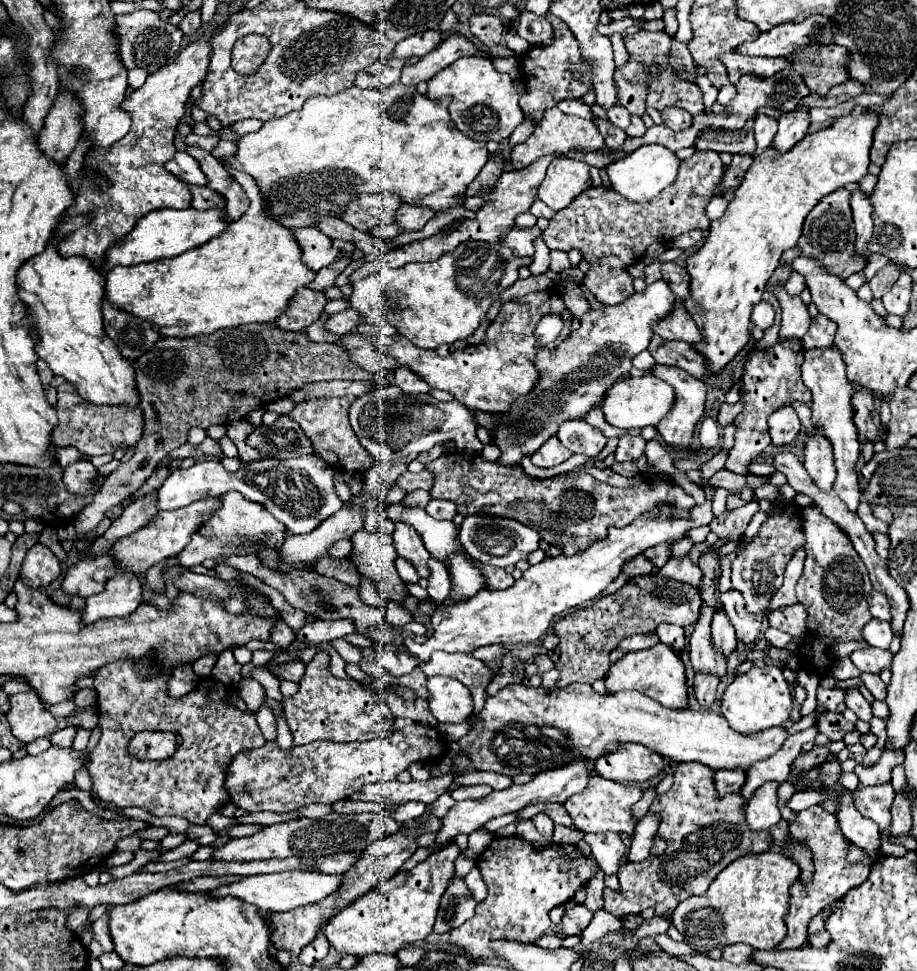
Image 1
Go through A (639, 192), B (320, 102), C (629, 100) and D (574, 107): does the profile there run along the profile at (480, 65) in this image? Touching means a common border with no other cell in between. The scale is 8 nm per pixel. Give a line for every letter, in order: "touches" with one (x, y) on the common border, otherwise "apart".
A: apart
B: touches (452, 119)
C: apart
D: apart

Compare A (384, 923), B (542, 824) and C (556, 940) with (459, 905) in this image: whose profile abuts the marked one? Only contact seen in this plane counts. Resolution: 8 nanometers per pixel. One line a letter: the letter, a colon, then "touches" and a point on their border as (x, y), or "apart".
A: touches (440, 900)
B: apart
C: apart

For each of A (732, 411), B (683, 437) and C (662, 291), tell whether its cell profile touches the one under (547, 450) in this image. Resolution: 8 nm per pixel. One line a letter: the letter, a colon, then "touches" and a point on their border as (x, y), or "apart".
A: apart
B: apart
C: touches (541, 444)

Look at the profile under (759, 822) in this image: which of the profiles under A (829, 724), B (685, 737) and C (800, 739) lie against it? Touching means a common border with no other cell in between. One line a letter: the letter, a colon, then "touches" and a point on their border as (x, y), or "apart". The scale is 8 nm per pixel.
A: apart
B: apart
C: touches (761, 785)

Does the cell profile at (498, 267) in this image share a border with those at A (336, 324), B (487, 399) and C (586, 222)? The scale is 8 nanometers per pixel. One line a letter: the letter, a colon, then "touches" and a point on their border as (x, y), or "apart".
A: touches (358, 312)
B: touches (414, 343)
C: apart

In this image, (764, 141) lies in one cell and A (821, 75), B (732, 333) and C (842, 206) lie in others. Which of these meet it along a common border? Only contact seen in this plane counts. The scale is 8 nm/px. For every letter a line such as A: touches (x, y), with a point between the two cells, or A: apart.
A: apart
B: touches (763, 150)
C: apart

